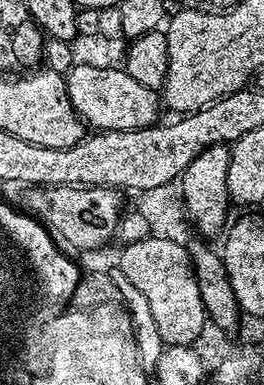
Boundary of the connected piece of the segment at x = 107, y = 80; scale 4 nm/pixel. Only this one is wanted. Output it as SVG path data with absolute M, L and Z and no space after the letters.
M75 64L65 73L68 98L78 115L91 129L104 132L123 132L137 128L150 128L159 123L160 96L155 89L136 82L125 67L100 69Z

